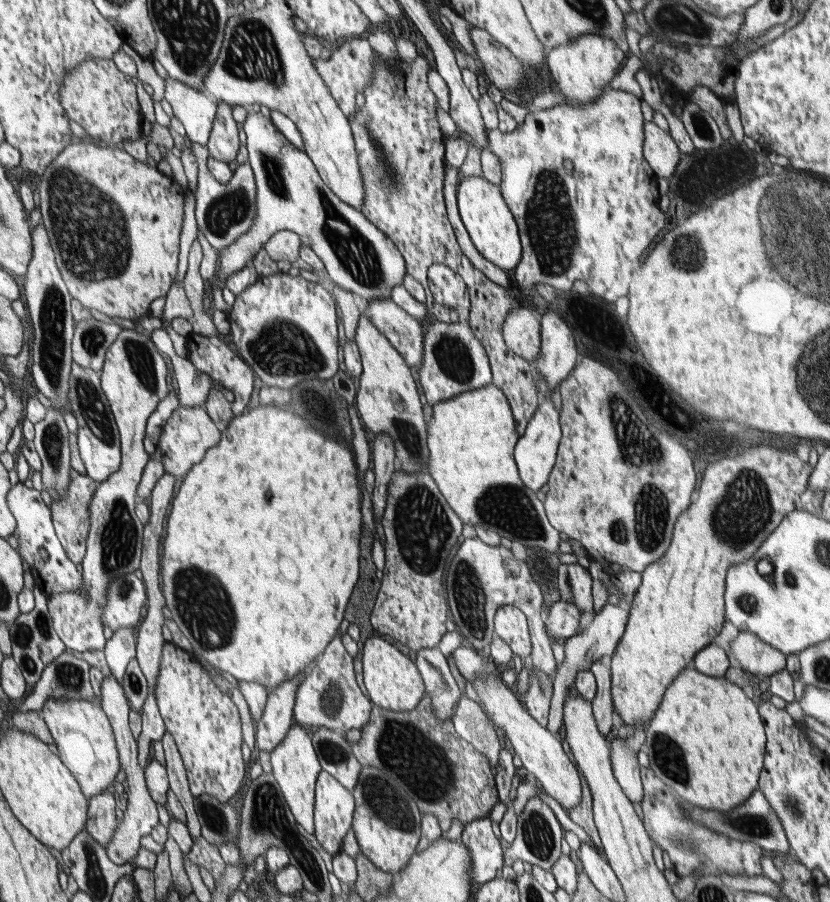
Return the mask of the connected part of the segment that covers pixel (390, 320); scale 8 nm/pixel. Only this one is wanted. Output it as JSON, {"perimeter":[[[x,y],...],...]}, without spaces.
{"perimeter":[[[371,300],[365,316],[385,334],[389,344],[403,356],[409,368],[419,368],[425,350],[425,324],[405,314],[391,300]]]}

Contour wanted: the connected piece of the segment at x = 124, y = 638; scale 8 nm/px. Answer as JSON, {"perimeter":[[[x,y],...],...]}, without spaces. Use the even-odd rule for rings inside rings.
{"perimeter":[[[121,628],[111,634],[103,648],[105,660],[109,664],[111,676],[117,680],[119,688],[123,688],[125,670],[129,666],[129,660],[135,658],[135,634],[131,628]]]}

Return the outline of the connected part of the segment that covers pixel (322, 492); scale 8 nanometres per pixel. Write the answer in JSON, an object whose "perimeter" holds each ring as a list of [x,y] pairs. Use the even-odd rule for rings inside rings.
{"perimeter":[[[257,406],[253,410],[245,410],[241,416],[233,418],[225,430],[221,432],[221,440],[217,446],[205,452],[205,458],[193,464],[193,468],[181,478],[181,486],[173,494],[171,510],[167,514],[167,532],[161,538],[159,546],[159,584],[161,594],[165,598],[165,610],[169,610],[169,618],[177,624],[179,632],[191,644],[195,656],[199,656],[207,666],[223,672],[227,678],[237,682],[257,682],[265,688],[277,688],[279,684],[291,682],[301,672],[305,672],[329,646],[337,624],[341,622],[343,608],[357,580],[357,552],[359,552],[359,490],[355,478],[355,466],[351,452],[343,442],[335,438],[325,438],[303,418],[291,414],[289,410],[273,408],[273,406]]]}

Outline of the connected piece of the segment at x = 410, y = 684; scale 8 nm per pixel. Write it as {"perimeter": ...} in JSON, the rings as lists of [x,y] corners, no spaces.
{"perimeter":[[[367,638],[365,644],[361,646],[361,658],[357,658],[359,664],[359,674],[363,676],[363,688],[373,700],[375,706],[387,708],[387,710],[413,710],[423,694],[423,678],[413,662],[413,658],[403,656],[397,648],[393,648],[389,642],[381,638]]]}

